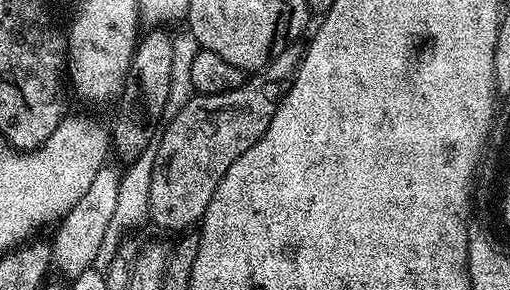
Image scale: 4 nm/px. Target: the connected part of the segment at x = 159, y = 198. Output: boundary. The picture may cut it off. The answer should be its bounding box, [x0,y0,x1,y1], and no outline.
[149,45,303,233]

